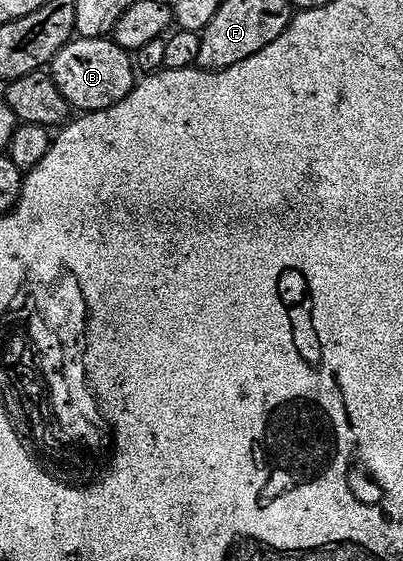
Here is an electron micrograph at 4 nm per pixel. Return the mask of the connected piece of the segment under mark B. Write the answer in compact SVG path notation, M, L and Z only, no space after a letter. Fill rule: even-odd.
M74 37L53 57L51 63L53 82L70 107L77 102L101 102L101 98L113 98L113 90L125 90L125 86L134 86L133 70L135 71L135 62L130 51L121 49L116 42L104 37Z

